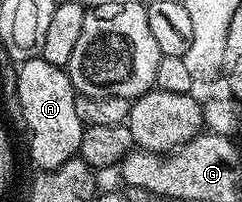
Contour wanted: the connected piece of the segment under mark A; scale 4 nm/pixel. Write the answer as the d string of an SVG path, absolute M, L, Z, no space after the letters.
M28 59L16 70L17 103L29 130L29 155L34 168L50 171L80 152L83 124L79 121L79 113L75 113L77 92L73 90L68 70L51 65L46 59Z

